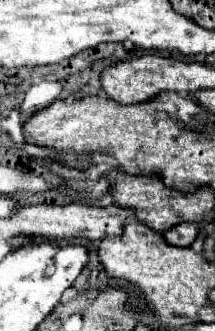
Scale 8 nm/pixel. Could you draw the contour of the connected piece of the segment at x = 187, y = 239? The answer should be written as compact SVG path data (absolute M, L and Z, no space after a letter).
M178 223L166 231L166 243L176 247L190 247L198 235L196 223Z

